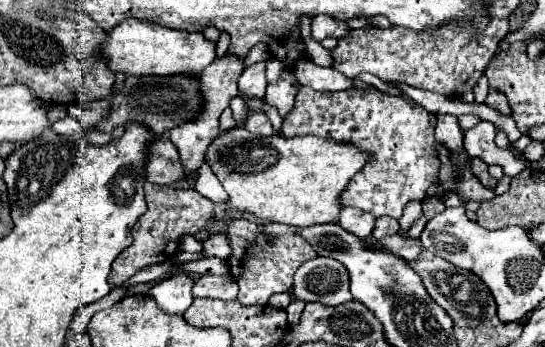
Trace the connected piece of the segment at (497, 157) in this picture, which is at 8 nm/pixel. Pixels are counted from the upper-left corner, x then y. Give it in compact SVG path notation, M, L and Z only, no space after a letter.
M480 120L474 128L464 132L464 148L472 158L480 158L486 164L504 166L504 174L512 178L526 168L524 160L514 158L508 150L500 150L494 144L494 136L496 136L496 126L488 120Z

